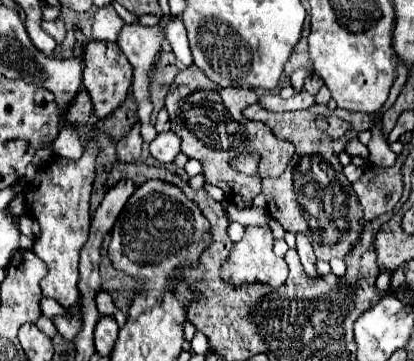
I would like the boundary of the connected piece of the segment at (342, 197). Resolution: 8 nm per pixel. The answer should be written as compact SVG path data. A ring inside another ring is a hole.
M259 103L245 109L245 117L253 117L255 121L263 121L277 137L285 137L295 145L295 157L291 157L287 171L279 179L263 179L263 193L267 195L267 211L273 219L277 219L285 231L305 235L317 259L329 261L331 257L345 257L351 251L351 245L359 239L363 227L361 205L355 197L355 191L347 177L343 175L343 167L339 163L339 153L345 151L349 139L357 137L361 131L373 129L377 118L365 113L345 113L345 121L351 123L351 131L341 139L327 139L315 129L315 115L321 113L321 105L305 111L289 111L289 113L273 113L263 109Z

